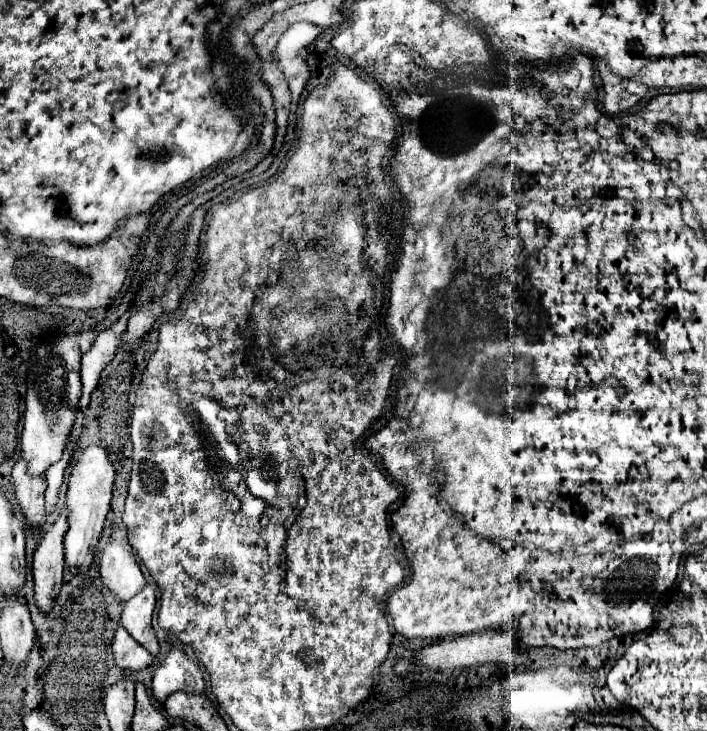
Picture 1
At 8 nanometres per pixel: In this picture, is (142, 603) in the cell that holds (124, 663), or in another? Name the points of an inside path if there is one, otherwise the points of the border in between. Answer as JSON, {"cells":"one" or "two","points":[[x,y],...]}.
{"cells":"two","points":[[119,624],[122,624],[128,630],[128,633],[140,645],[146,647],[154,657]]}

